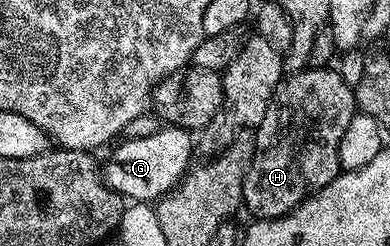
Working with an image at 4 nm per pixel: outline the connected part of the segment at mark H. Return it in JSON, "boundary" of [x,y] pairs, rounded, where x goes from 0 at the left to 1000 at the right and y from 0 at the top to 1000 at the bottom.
{"boundary":[[[790,276],[728,313],[708,358],[677,484],[651,533],[654,642],[626,732],[623,837],[656,890],[749,870],[785,805],[833,764],[874,703],[869,606],[877,557],[915,459],[908,362],[859,276]]]}

